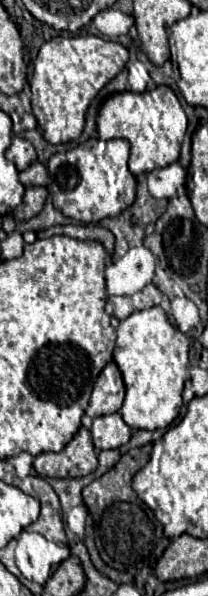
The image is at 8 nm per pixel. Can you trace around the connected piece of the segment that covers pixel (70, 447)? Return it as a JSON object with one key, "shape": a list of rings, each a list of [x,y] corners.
{"shape":[[[86,427],[58,453],[40,453],[34,459],[34,469],[40,477],[84,477],[98,467],[98,457],[92,445],[92,435]]]}

